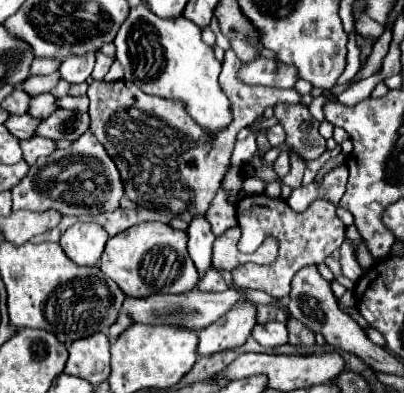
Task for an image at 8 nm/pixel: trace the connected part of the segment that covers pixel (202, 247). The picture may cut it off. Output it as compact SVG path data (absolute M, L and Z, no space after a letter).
M195 215L191 219L187 235L189 235L189 243L187 243L189 255L191 255L199 275L203 275L211 267L211 245L215 239L205 215Z

